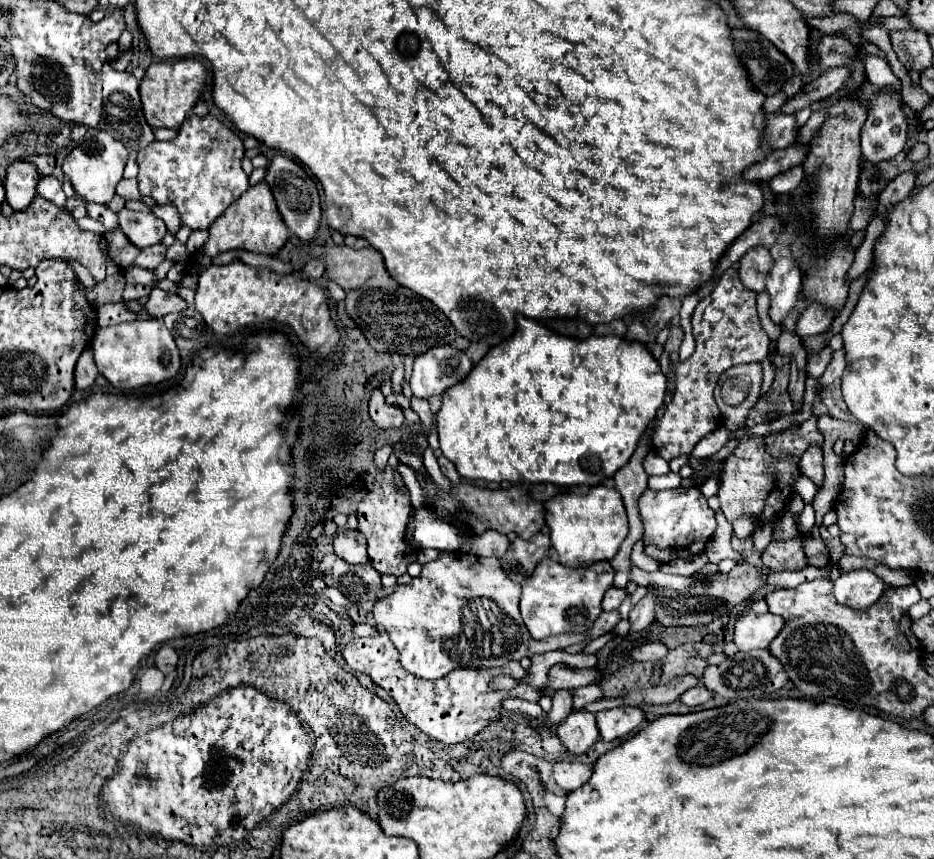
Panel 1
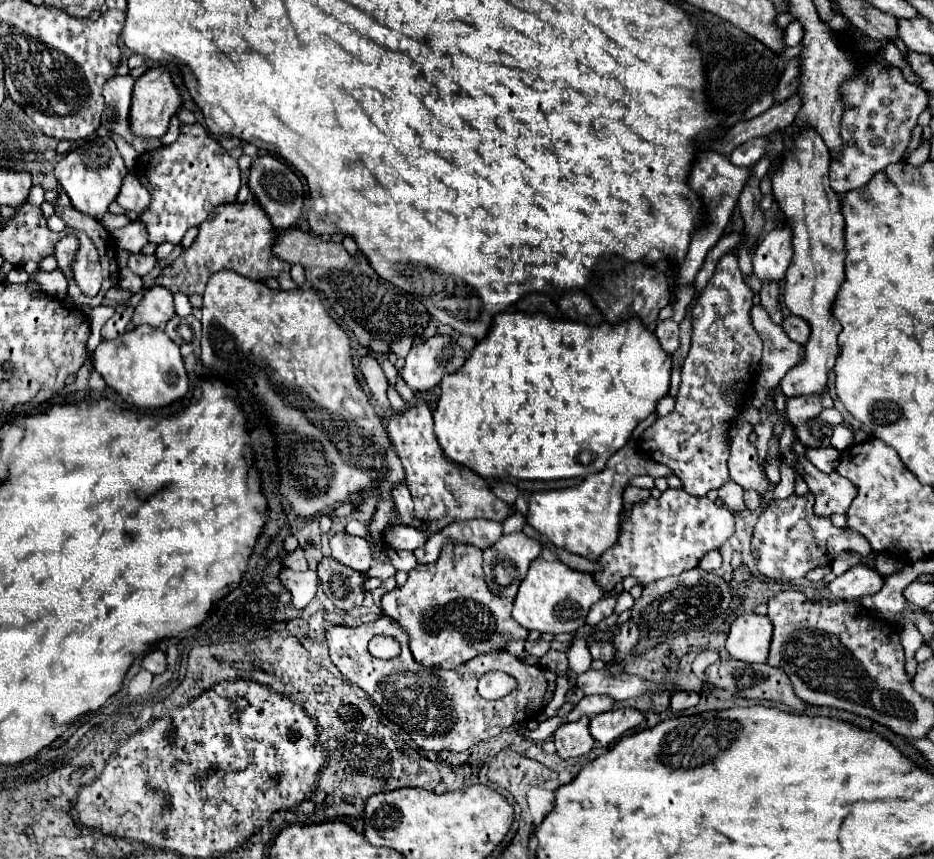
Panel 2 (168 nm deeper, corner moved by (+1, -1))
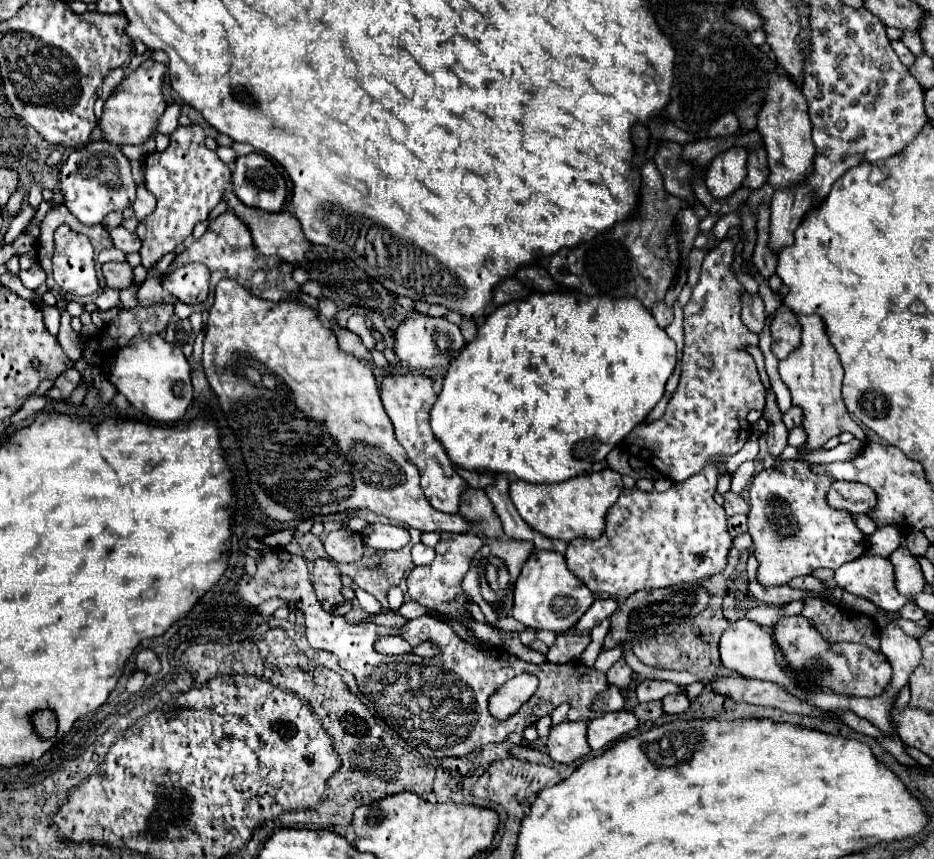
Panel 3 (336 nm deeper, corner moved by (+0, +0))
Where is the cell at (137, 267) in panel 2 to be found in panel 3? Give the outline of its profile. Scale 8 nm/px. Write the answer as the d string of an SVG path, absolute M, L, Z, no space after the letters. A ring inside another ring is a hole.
M107 262L101 266L101 272L105 276L107 286L115 290L125 290L133 282L133 270L127 262Z

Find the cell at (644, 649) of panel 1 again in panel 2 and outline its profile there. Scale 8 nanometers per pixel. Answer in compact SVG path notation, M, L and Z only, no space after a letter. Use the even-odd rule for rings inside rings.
M602 641L602 643L594 643L592 647L590 647L590 653L592 653L592 657L594 659L600 659L600 661L604 661L604 663L614 663L614 659L616 659L616 651L614 651L614 645L612 643L608 643L608 641Z

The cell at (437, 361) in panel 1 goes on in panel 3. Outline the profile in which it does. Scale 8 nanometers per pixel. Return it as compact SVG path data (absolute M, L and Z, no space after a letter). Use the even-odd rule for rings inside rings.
M411 310L405 314L405 320L393 330L393 338L395 338L393 352L397 354L397 358L421 372L427 372L433 368L447 368L465 344L465 338L461 336L459 326L455 326L445 318L433 318L419 310Z

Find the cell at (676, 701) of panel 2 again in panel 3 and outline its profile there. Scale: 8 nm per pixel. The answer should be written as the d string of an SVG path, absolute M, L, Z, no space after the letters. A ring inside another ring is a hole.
M669 694L661 702L665 714L681 714L689 708L689 698L685 694Z

